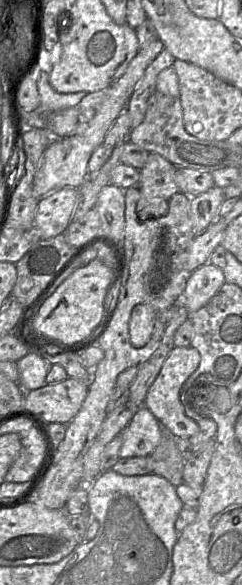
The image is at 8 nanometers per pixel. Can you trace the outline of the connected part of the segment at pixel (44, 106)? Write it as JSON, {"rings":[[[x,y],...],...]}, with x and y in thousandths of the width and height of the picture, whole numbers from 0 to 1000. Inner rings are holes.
{"rings":[[[161,120],[153,150],[169,169],[161,188],[178,197],[293,185],[318,179],[360,159],[244,159],[202,142],[202,125]]]}

